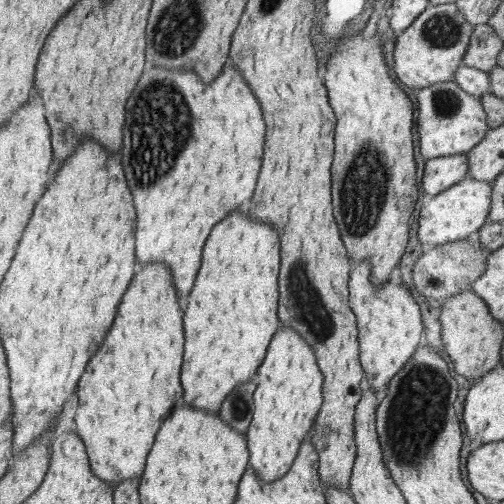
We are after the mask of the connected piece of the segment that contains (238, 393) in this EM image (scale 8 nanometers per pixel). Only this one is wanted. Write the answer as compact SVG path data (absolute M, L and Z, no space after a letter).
M246 382L242 386L238 386L233 390L226 400L222 402L222 410L220 416L226 424L230 424L236 432L246 434L250 420L252 420L252 412L254 412L254 402L252 402L252 392L254 392L256 384L254 382Z

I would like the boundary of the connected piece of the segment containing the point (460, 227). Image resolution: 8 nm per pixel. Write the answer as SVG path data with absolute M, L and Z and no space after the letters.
M468 177L440 194L431 196L418 212L418 240L429 248L476 234L489 221L492 189L493 183Z

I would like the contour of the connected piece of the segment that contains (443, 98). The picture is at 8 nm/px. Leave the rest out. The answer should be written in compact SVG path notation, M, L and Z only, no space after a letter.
M454 80L439 82L417 92L418 148L426 162L451 155L467 155L489 131L486 113L476 96L462 90Z

